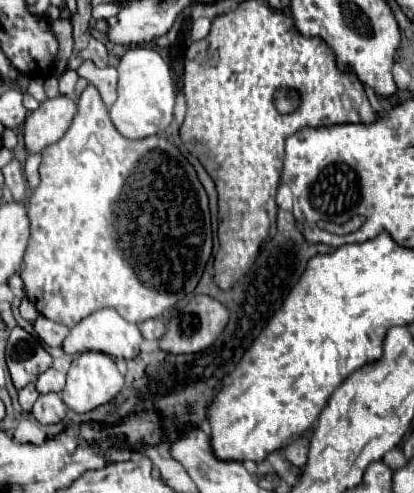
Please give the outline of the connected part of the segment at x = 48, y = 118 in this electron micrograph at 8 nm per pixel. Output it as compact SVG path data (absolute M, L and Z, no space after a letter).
M66 96L46 100L28 114L24 122L24 144L28 154L38 154L58 142L76 114L76 102Z

